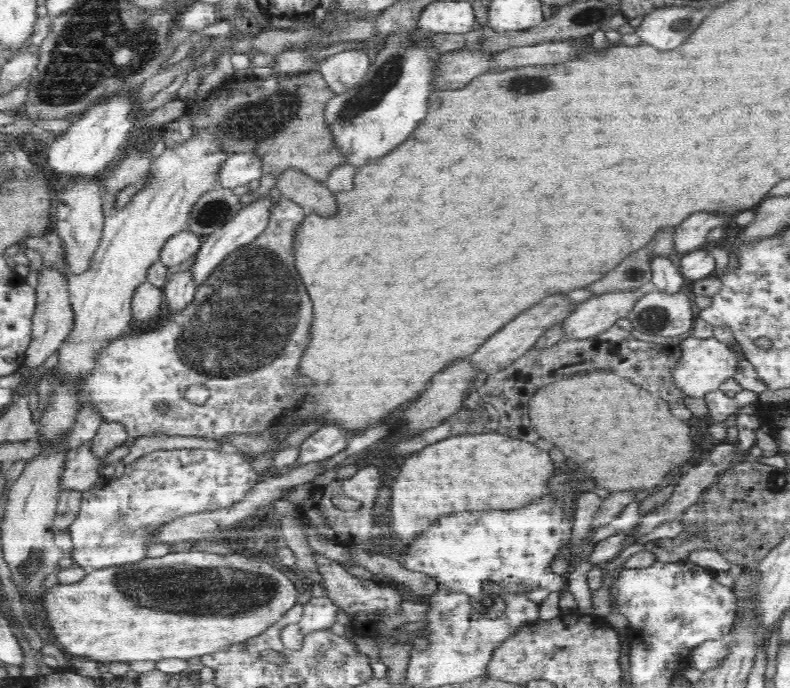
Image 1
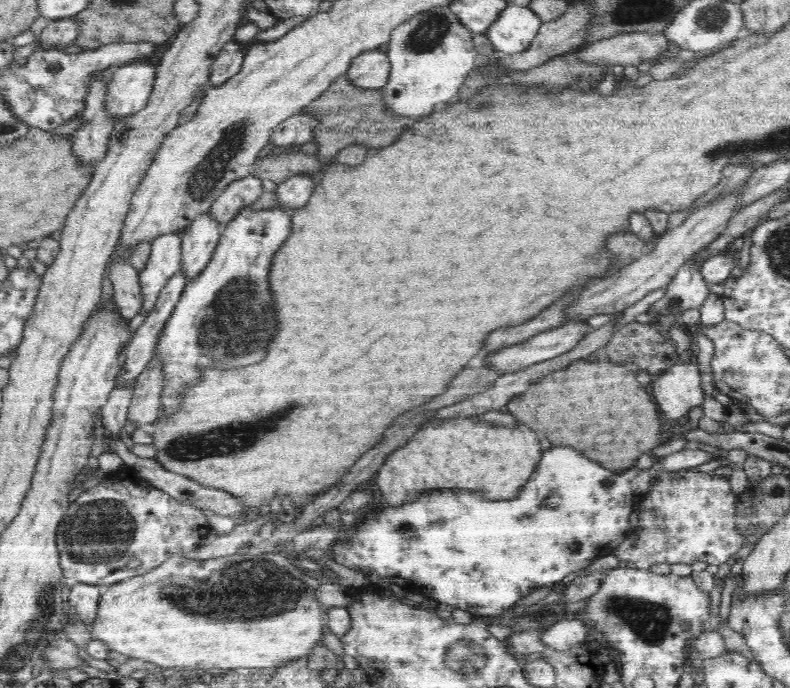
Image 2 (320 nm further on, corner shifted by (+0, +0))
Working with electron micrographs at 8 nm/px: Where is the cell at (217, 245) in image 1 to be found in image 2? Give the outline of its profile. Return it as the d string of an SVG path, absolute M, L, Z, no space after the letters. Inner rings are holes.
M304 174L287 178L284 182L278 184L275 191L279 201L278 207L286 210L303 207L310 200L310 194L314 192L319 181L312 175Z

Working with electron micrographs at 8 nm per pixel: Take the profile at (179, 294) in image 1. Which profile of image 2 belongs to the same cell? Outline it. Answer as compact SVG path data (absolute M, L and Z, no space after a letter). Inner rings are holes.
M210 213L198 215L189 225L180 233L182 270L188 280L206 268L223 231L223 225Z

